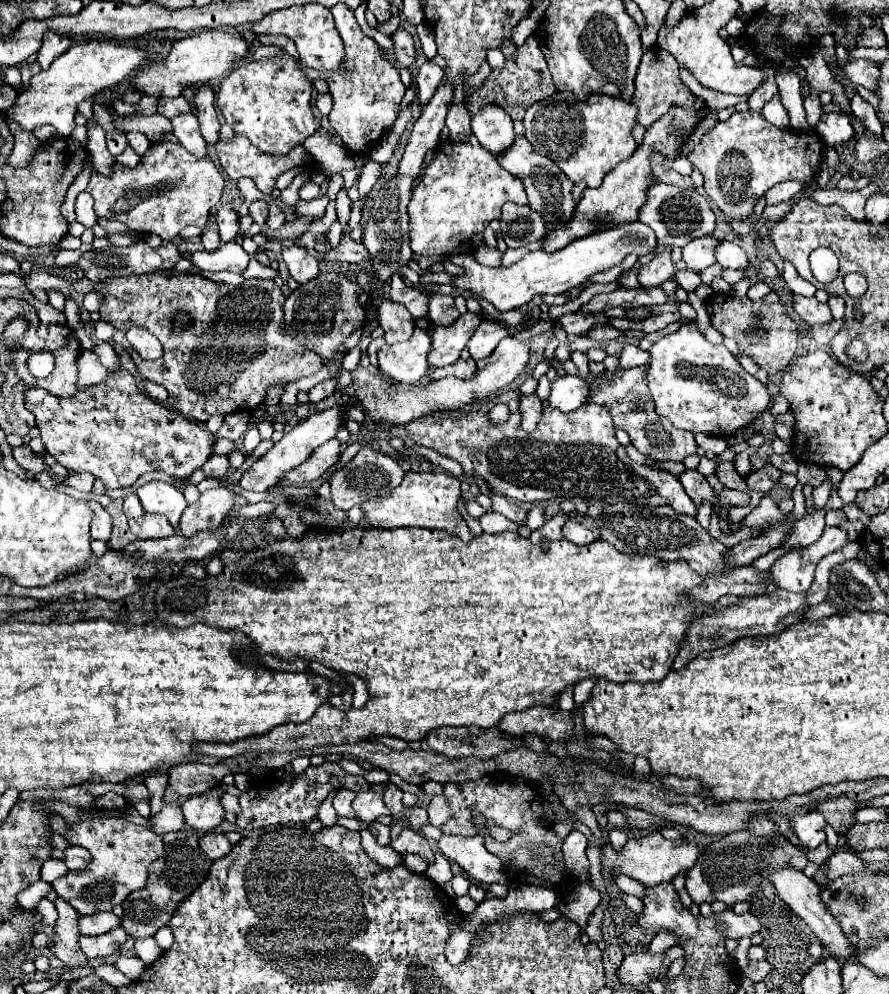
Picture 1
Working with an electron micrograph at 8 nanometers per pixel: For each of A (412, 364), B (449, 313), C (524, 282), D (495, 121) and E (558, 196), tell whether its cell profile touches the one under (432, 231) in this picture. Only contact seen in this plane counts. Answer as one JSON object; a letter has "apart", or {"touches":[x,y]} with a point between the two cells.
{"A":"apart","B":"apart","C":{"touches":[460,253]},"D":{"touches":[483,146]},"E":{"touches":[514,176]}}

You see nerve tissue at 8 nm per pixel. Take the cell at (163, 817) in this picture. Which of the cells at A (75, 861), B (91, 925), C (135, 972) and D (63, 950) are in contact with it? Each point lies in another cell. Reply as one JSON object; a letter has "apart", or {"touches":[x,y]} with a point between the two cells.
{"A":"apart","B":"apart","C":"apart","D":"apart"}

